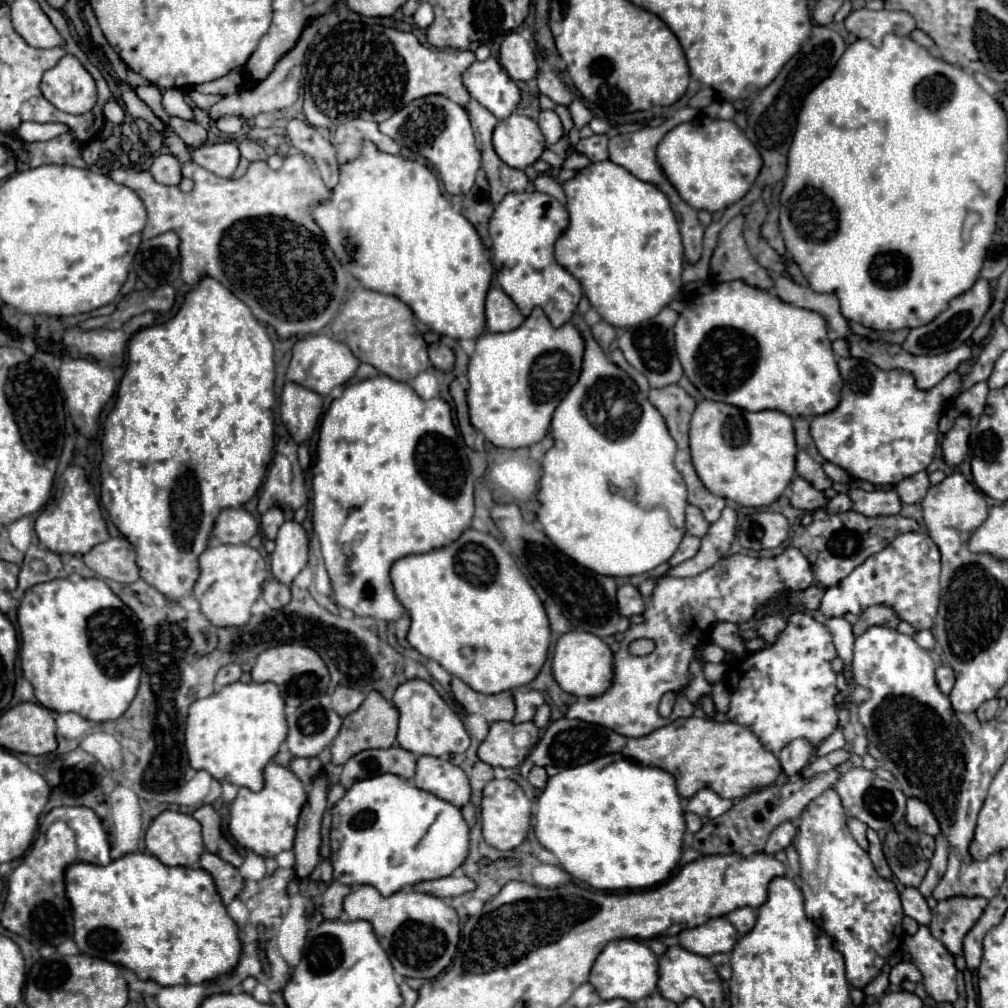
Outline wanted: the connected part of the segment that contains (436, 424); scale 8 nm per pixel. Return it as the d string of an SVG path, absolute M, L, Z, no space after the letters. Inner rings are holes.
M379 374L373 378L359 380L359 382L351 382L345 386L343 394L331 402L329 410L321 418L315 464L311 468L313 470L311 522L313 522L313 532L317 534L319 544L321 544L321 556L323 556L327 574L331 578L331 596L339 608L351 610L355 616L361 616L361 618L371 616L371 618L379 618L379 620L387 620L387 622L399 620L405 614L405 610L397 602L393 586L391 586L391 578L389 578L391 564L397 558L403 558L409 554L423 554L423 552L439 548L439 546L447 546L447 542L453 542L455 538L459 538L459 534L463 530L467 530L471 526L471 518L473 518L473 510L475 510L475 506L473 506L473 476L471 476L467 460L457 462L457 444L459 444L459 434L453 426L449 404L441 398L423 400L415 394L415 390L409 384L397 382L387 374Z

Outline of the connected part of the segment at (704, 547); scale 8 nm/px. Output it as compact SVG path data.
M727 506L717 522L709 526L709 532L701 538L701 548L699 552L685 560L683 564L669 568L665 576L695 576L701 574L703 570L715 566L721 558L727 556L733 538L735 538L735 524L737 524L737 514L731 506Z

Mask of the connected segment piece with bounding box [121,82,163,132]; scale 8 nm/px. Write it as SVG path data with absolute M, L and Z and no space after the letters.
M121 82L121 92L123 92L123 102L125 102L125 108L127 112L133 116L133 118L145 118L147 122L151 122L159 132L163 132L163 124L157 116L153 116L153 112L149 110L149 106L135 94L135 90L127 84L127 82Z

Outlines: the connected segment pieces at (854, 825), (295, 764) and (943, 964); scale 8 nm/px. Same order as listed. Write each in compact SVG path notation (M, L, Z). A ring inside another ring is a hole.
M851 818L847 824L849 824L849 832L851 832L853 838L857 840L857 844L859 844L863 850L867 850L867 846L869 846L869 844L867 844L867 838L865 838L867 826L865 826L863 822L859 822L857 818Z
M293 758L289 762L289 768L303 784L309 784L311 778L321 770L321 766L323 762L319 758Z
M921 926L915 936L903 940L903 950L911 954L915 966L923 974L925 992L937 1002L955 1002L957 994L957 968L953 954L931 936L927 926Z

